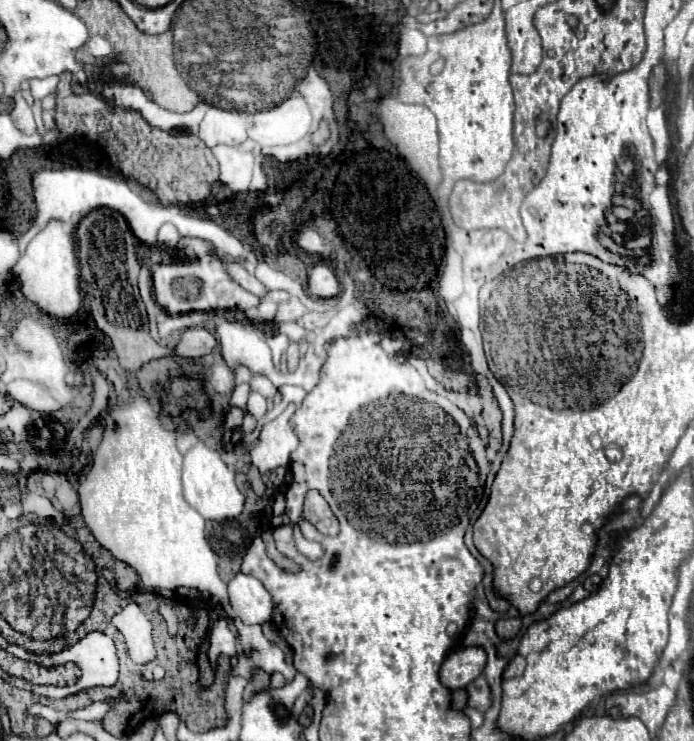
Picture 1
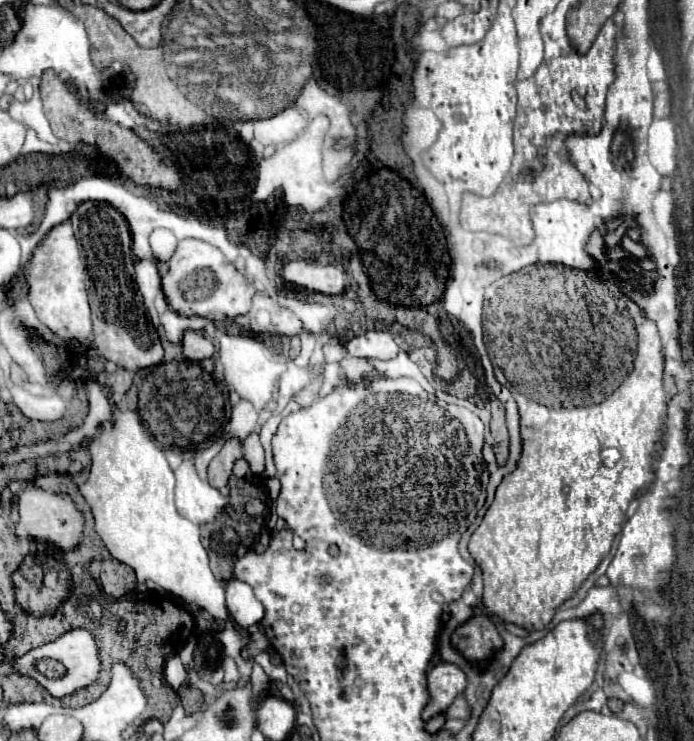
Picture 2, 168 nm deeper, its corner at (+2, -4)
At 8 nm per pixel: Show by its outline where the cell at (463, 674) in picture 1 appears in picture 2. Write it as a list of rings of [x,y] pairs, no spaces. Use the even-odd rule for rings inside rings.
[[[440,662],[428,672],[426,688],[428,688],[430,700],[422,712],[424,722],[428,722],[436,714],[442,714],[454,702],[454,698],[464,692],[466,676],[458,666]]]

